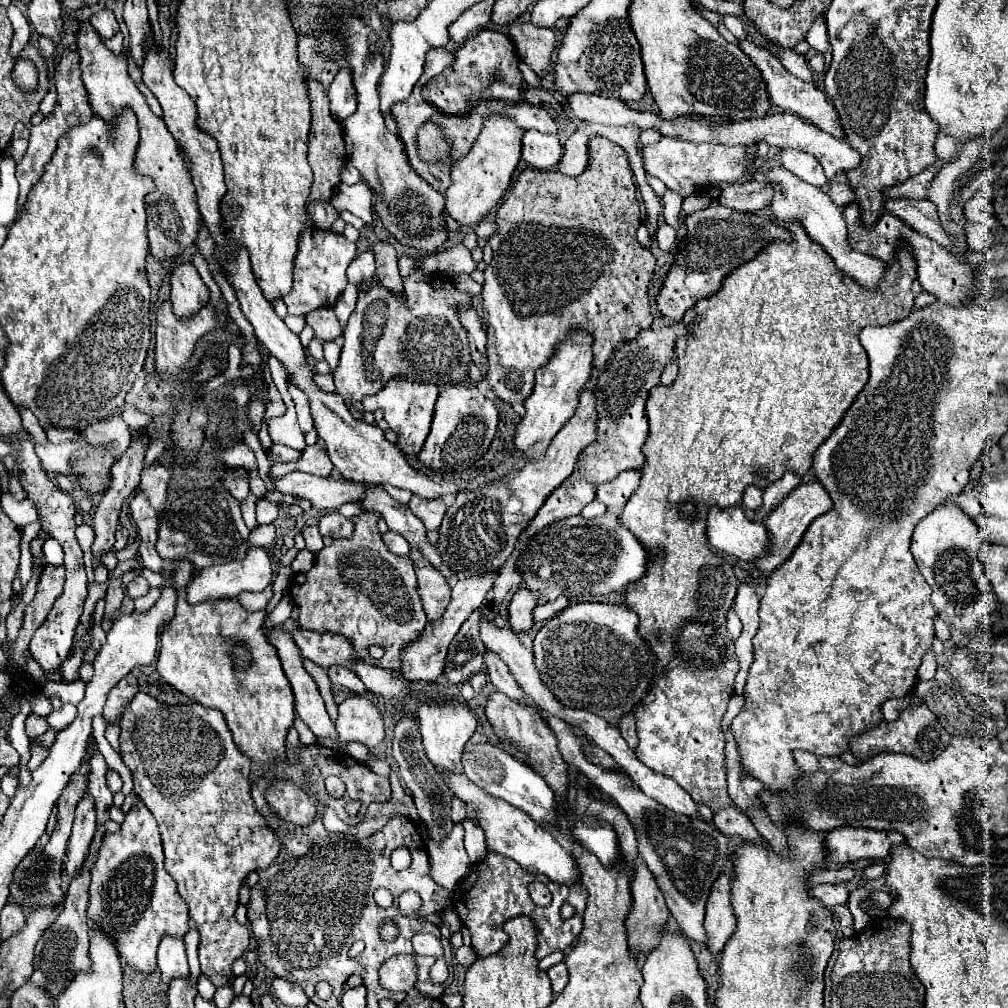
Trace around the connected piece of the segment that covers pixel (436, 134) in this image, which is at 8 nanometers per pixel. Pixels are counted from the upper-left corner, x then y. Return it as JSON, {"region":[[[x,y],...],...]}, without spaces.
{"region":[[[426,123],[420,129],[418,143],[420,143],[420,155],[424,161],[438,163],[438,161],[444,161],[450,153],[448,143],[442,139],[442,131],[434,123]]]}

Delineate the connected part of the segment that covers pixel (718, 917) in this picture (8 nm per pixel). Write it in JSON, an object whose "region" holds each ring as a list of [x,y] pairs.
{"region":[[[724,873],[714,881],[708,895],[704,927],[708,931],[708,951],[712,955],[722,953],[726,941],[736,931],[736,917],[730,905],[730,877]]]}

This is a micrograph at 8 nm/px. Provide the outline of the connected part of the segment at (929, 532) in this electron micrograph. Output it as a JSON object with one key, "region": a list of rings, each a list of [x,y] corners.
{"region":[[[946,501],[916,525],[910,551],[926,583],[932,587],[932,603],[938,617],[952,627],[954,647],[966,649],[978,669],[986,673],[992,663],[992,655],[988,651],[992,647],[991,615],[996,609],[996,595],[982,571],[982,565],[978,563],[980,545],[974,521],[952,501]]]}

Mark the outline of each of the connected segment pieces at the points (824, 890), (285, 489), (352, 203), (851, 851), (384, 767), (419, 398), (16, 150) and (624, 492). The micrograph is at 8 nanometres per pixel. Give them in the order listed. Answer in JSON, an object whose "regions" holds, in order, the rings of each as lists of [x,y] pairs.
{"regions":[[[[836,883],[836,885],[816,885],[812,889],[812,895],[816,899],[820,899],[826,907],[834,907],[834,905],[844,905],[848,901],[848,889],[844,883]]],[[[292,471],[286,477],[272,481],[276,489],[288,495],[300,495],[302,499],[308,499],[312,507],[320,511],[332,511],[338,509],[344,503],[352,503],[356,499],[362,499],[366,495],[366,487],[358,481],[348,481],[344,477],[318,477],[308,475],[302,471]]],[[[360,181],[356,185],[336,187],[330,203],[338,211],[350,211],[352,215],[360,217],[364,223],[372,223],[374,221],[372,197],[374,197],[374,193],[368,189],[368,183]]],[[[838,827],[826,835],[828,865],[836,867],[858,859],[886,859],[890,849],[906,843],[898,831],[876,831],[864,827]]],[[[370,757],[370,759],[366,759],[366,765],[368,765],[374,773],[378,773],[378,775],[388,777],[388,773],[390,773],[390,765],[388,765],[386,761],[378,759],[378,757]]],[[[394,377],[382,387],[382,391],[378,391],[376,395],[370,395],[366,401],[362,401],[362,407],[364,407],[364,411],[370,411],[370,413],[382,409],[384,421],[398,435],[398,447],[406,455],[418,455],[430,433],[436,399],[438,399],[438,387],[434,383],[414,381],[408,377]]],[[[13,139],[11,142],[10,142],[10,145],[9,145],[9,152],[11,153],[11,155],[13,156],[13,158],[15,159],[16,162],[19,162],[26,150],[27,150],[27,147],[28,147],[28,141],[25,140],[25,139]]],[[[640,469],[622,471],[616,479],[598,485],[598,499],[608,509],[620,511],[626,505],[626,501],[630,499],[630,495],[636,491],[636,487],[640,483],[640,475],[642,475]]]]}

